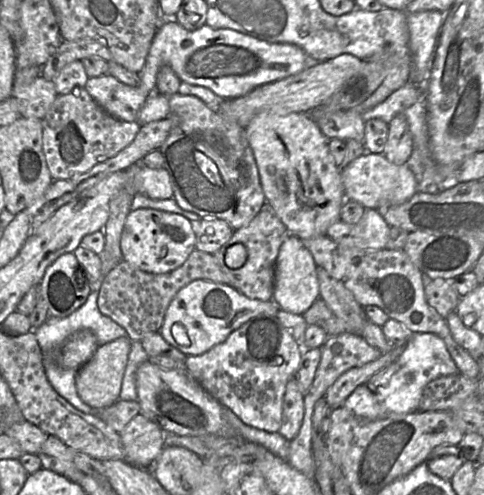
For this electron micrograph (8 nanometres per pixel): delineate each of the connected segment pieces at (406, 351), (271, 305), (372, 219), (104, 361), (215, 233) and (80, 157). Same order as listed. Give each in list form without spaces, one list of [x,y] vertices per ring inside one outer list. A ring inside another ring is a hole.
[[[413,333],[395,361],[398,369],[391,375],[386,385],[372,390],[368,385],[358,386],[341,406],[346,407],[358,417],[376,420],[391,413],[405,414],[418,411],[419,402],[425,386],[441,377],[459,373],[444,340],[434,333]]]
[[[198,279],[178,291],[166,311],[160,334],[166,342],[188,356],[199,356],[223,342],[251,318],[281,310],[274,300],[250,299],[230,285]]]
[[[366,209],[358,223],[347,224],[338,220],[328,228],[326,236],[345,247],[382,250],[386,247],[390,229],[380,211]]]
[[[128,337],[98,346],[92,358],[76,375],[77,392],[83,402],[96,410],[103,410],[119,400],[130,349],[131,340]]]
[[[203,219],[195,228],[195,250],[216,253],[233,235],[233,228],[221,219]]]
[[[85,87],[59,95],[42,120],[43,152],[53,180],[73,178],[115,156],[131,144],[141,127],[138,121],[126,122],[105,112]]]

